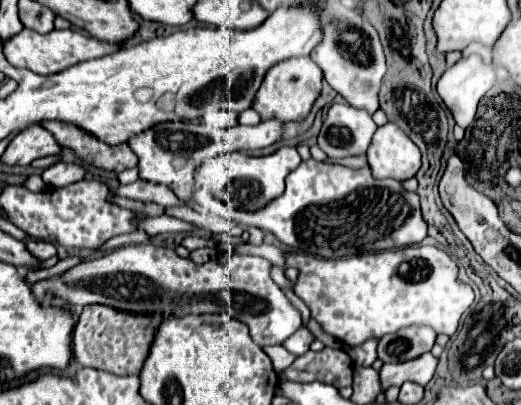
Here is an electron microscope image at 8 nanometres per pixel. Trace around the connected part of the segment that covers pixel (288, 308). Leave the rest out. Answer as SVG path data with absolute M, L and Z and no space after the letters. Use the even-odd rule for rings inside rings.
M138 243L138 245L124 245L110 253L106 253L100 259L92 259L86 263L80 263L76 267L70 267L62 275L54 279L42 279L32 285L32 293L36 299L42 299L42 295L52 295L54 299L60 299L70 305L110 305L122 311L134 311L134 313L160 313L166 311L172 317L182 317L188 313L220 313L226 311L230 317L246 323L250 327L252 339L264 347L264 345L280 345L284 343L298 327L302 327L300 311L286 299L284 291L272 281L270 277L272 263L258 255L238 255L228 253L214 257L206 261L204 265L196 265L190 259L178 257L172 247L156 247L152 243Z

